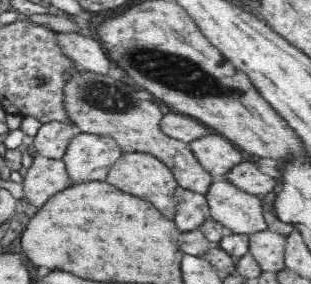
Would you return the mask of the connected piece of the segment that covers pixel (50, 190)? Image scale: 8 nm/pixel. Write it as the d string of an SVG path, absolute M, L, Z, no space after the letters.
M39 154L32 159L22 183L24 197L37 208L55 193L73 184L62 159L49 159Z

